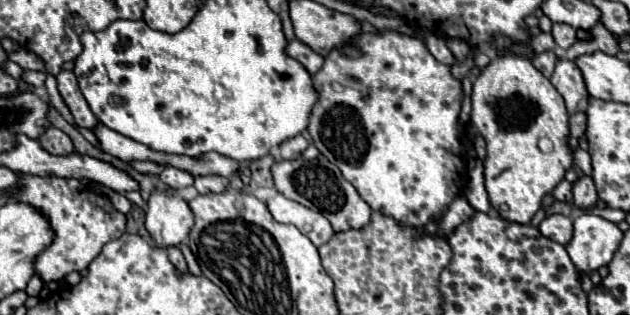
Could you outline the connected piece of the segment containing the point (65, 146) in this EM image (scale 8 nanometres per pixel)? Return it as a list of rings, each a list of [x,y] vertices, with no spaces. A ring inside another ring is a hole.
[[[49,126],[47,132],[39,138],[39,144],[49,152],[49,154],[57,154],[57,156],[67,156],[73,152],[73,142],[71,138],[61,132],[55,126]]]

